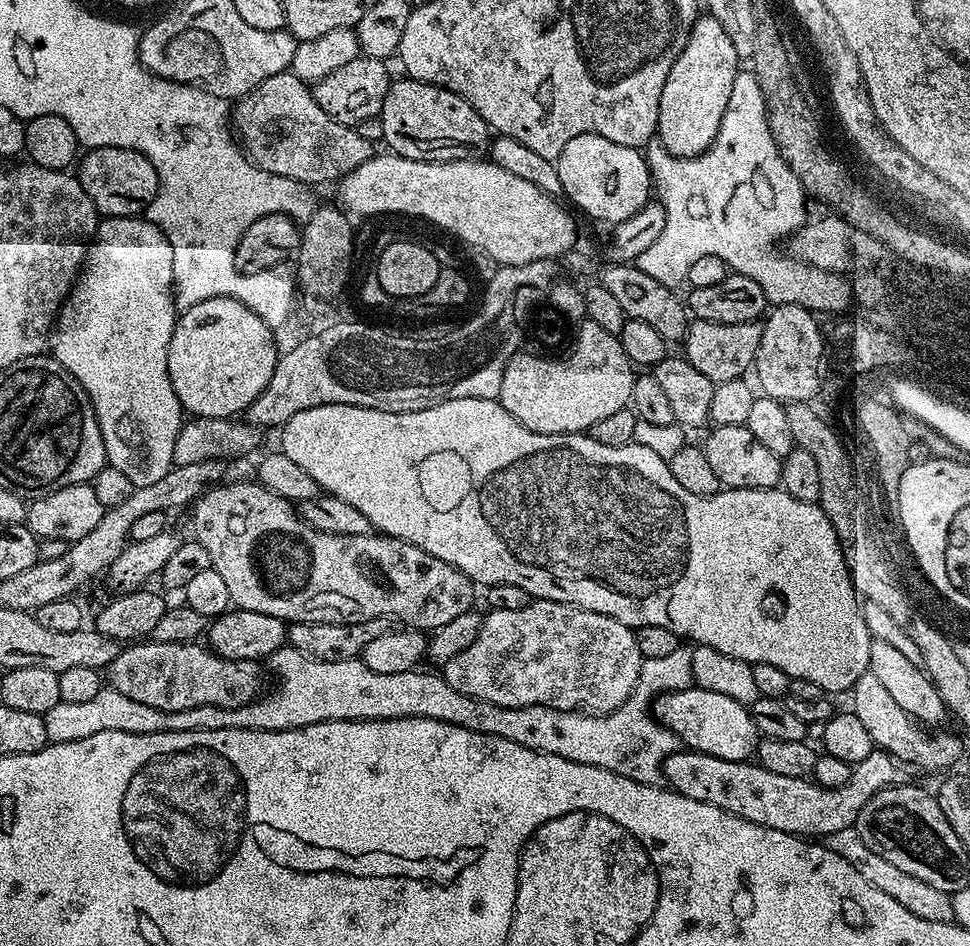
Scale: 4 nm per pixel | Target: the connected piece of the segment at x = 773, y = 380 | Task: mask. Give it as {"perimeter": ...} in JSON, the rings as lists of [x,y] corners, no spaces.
{"perimeter":[[[781,304],[773,307],[767,313],[763,321],[762,342],[758,346],[754,373],[756,372],[755,383],[760,383],[759,391],[765,396],[779,400],[781,404],[803,404],[809,402],[814,396],[814,390],[819,387],[816,380],[817,359],[820,351],[824,349],[824,338],[821,325],[816,325],[817,317],[806,308],[800,308],[797,304]]]}

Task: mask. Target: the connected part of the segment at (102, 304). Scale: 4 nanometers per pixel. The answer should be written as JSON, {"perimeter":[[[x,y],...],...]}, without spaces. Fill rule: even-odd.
{"perimeter":[[[110,216],[101,219],[82,271],[60,307],[50,337],[50,355],[78,378],[94,406],[108,464],[114,470],[122,470],[133,488],[159,482],[174,466],[174,438],[178,438],[182,409],[168,369],[170,338],[178,315],[173,278],[174,250],[170,250],[170,242],[166,242],[147,218]]]}

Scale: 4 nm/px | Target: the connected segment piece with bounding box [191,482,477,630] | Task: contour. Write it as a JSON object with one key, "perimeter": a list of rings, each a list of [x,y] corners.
{"perimeter":[[[259,482],[253,484],[228,484],[221,483],[209,492],[204,493],[196,501],[192,512],[192,528],[194,538],[202,546],[206,546],[206,554],[210,554],[214,570],[218,570],[218,575],[226,582],[226,587],[230,589],[230,598],[233,605],[242,610],[258,610],[258,614],[274,614],[274,618],[283,620],[288,624],[297,624],[298,622],[338,622],[339,624],[353,624],[363,620],[373,620],[379,616],[386,616],[393,621],[401,620],[401,625],[409,628],[419,628],[421,630],[435,630],[446,626],[446,622],[451,622],[458,618],[458,614],[466,614],[473,611],[474,604],[472,599],[475,598],[477,589],[474,587],[472,580],[462,570],[450,566],[450,562],[442,562],[442,558],[434,558],[434,554],[426,554],[413,544],[407,544],[404,540],[399,540],[393,536],[383,534],[373,534],[371,536],[343,536],[342,534],[328,534],[314,530],[300,518],[300,513],[294,507],[293,501],[282,498],[274,494],[271,490],[264,487]]]}

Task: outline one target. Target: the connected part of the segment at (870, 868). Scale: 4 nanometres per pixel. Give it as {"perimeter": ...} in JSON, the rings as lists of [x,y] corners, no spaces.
{"perimeter":[[[855,827],[835,831],[826,838],[826,843],[830,850],[834,850],[834,854],[838,854],[838,858],[846,858],[846,862],[850,862],[850,866],[854,866],[854,870],[858,870],[858,874],[862,874],[862,878],[870,882],[870,886],[882,890],[882,894],[890,894],[890,898],[894,898],[898,906],[906,906],[910,914],[918,914],[918,918],[926,918],[926,922],[953,923],[954,906],[949,893],[922,882],[922,878],[914,878],[914,874],[906,874],[906,870],[898,870],[898,866],[886,862],[886,858],[874,854],[874,850],[870,850],[870,846],[862,842]]]}

